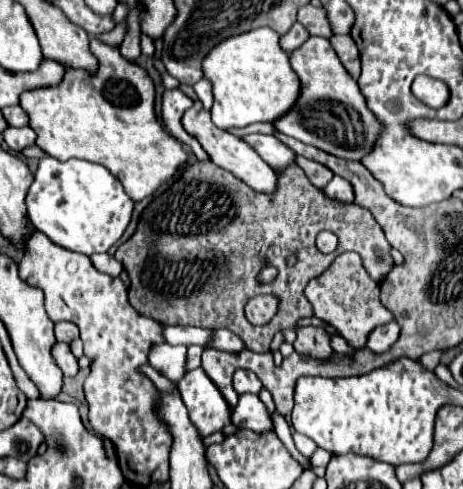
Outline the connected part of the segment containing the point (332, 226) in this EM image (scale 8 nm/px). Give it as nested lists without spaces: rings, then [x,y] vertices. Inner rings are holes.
[[[196,160],[194,164],[186,166],[180,178],[144,208],[134,236],[126,240],[122,246],[118,246],[118,250],[114,252],[114,258],[124,264],[130,276],[130,288],[128,288],[130,304],[140,314],[154,318],[160,324],[184,324],[184,326],[190,324],[190,326],[212,328],[212,330],[228,328],[236,336],[240,336],[244,346],[252,352],[268,352],[270,342],[278,330],[296,328],[298,330],[298,338],[294,342],[296,352],[318,360],[330,358],[332,356],[330,336],[324,332],[324,328],[296,326],[300,318],[312,316],[310,302],[304,298],[304,286],[312,278],[320,276],[334,262],[340,250],[358,252],[370,278],[374,282],[382,282],[384,276],[394,266],[394,260],[390,256],[390,244],[386,242],[382,228],[376,224],[376,220],[366,208],[360,208],[356,204],[336,204],[334,200],[328,200],[322,194],[322,190],[310,184],[306,174],[298,166],[276,170],[276,176],[278,176],[276,192],[262,194],[262,192],[254,192],[242,180],[234,178],[228,170],[222,170],[208,160]],[[320,230],[330,230],[338,236],[336,252],[332,254],[318,252],[314,240]],[[288,254],[298,256],[296,266],[284,264],[284,258]],[[264,266],[274,266],[278,270],[278,278],[270,284],[258,280],[258,274]],[[258,294],[272,294],[280,300],[276,316],[264,326],[252,326],[244,316],[246,302]]]

